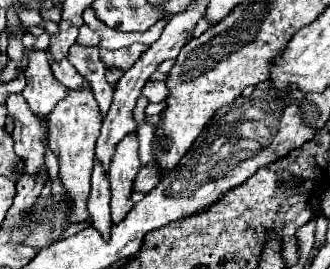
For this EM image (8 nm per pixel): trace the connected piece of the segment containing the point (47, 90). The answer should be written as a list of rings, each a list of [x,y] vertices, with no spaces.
[[[33,51],[29,55],[29,67],[25,71],[25,77],[27,87],[21,95],[25,97],[27,105],[37,117],[47,117],[53,111],[53,107],[63,97],[67,97],[67,87],[53,77],[45,51]]]

